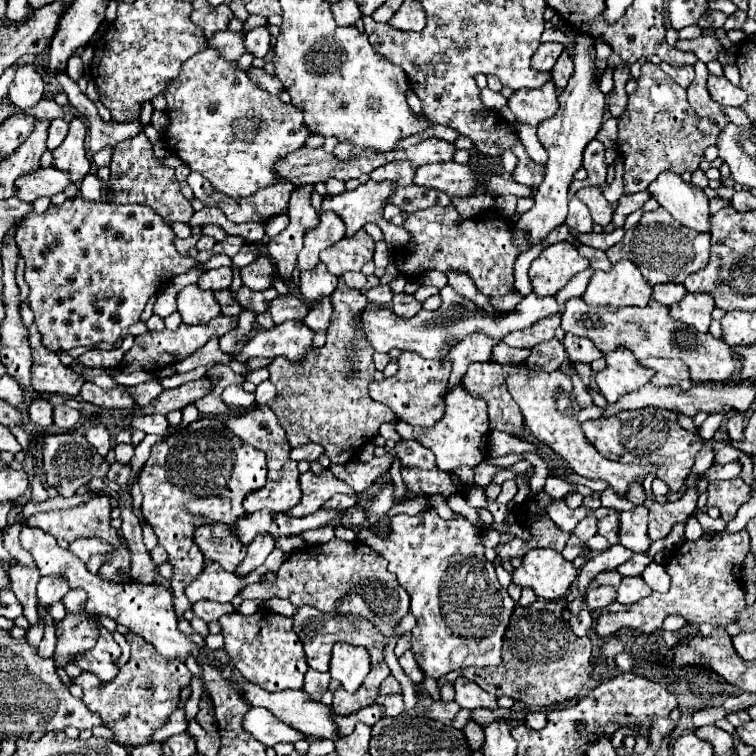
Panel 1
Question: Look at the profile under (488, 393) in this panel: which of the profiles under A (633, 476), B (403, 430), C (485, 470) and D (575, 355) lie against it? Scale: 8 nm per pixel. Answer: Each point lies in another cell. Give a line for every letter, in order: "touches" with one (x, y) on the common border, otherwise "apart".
A: touches (514, 400)
B: touches (479, 398)
C: apart
D: apart

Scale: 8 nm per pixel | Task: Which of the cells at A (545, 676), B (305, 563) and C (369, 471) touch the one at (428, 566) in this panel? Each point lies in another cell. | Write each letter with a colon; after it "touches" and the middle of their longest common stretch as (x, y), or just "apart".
A: touches (503, 637)
B: touches (389, 570)
C: apart

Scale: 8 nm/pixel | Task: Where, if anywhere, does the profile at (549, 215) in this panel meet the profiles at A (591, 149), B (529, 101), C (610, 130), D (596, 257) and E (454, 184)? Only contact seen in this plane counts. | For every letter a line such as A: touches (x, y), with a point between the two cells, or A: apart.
A: touches (584, 148)
B: touches (553, 115)
C: touches (599, 128)
D: apart
E: apart

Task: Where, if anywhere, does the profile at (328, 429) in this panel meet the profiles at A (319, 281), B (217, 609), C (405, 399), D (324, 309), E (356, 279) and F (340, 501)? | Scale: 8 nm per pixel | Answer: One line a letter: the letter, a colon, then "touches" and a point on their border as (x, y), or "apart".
A: touches (335, 289)
B: apart
C: touches (381, 402)
D: touches (332, 314)
E: touches (350, 286)
F: apart

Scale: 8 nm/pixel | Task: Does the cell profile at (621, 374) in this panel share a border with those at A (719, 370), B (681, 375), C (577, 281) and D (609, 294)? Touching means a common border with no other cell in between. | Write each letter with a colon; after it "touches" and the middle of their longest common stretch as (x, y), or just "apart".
A: touches (627, 348)
B: touches (648, 367)
C: apart
D: apart

